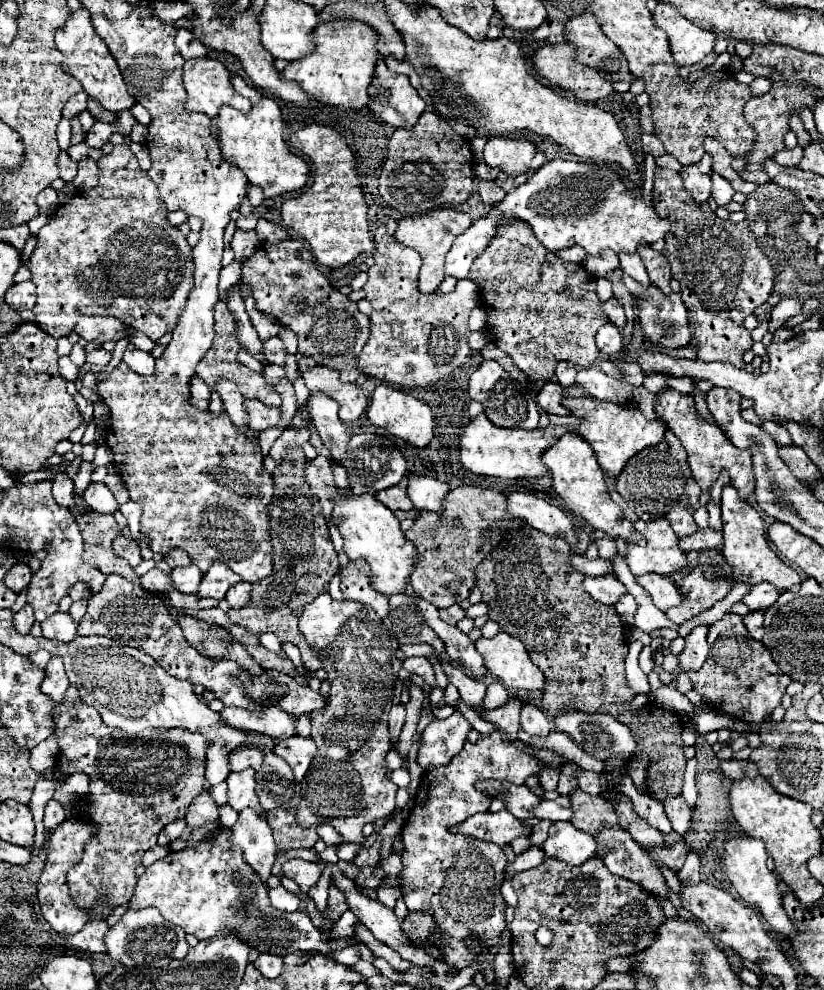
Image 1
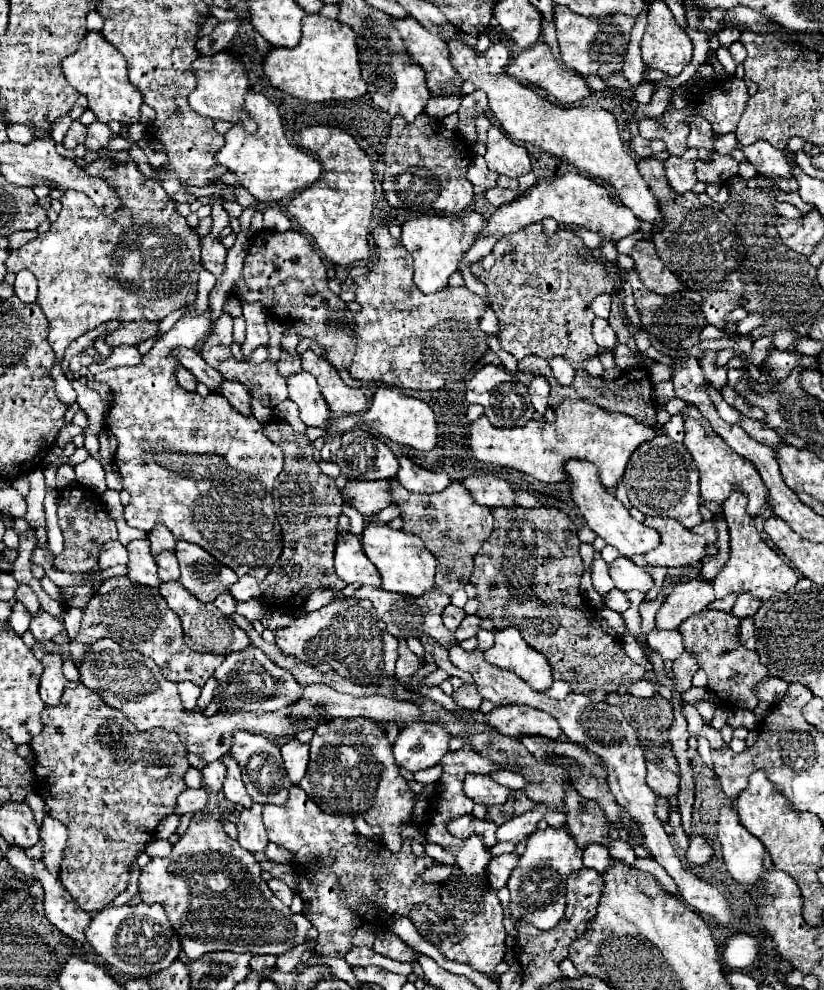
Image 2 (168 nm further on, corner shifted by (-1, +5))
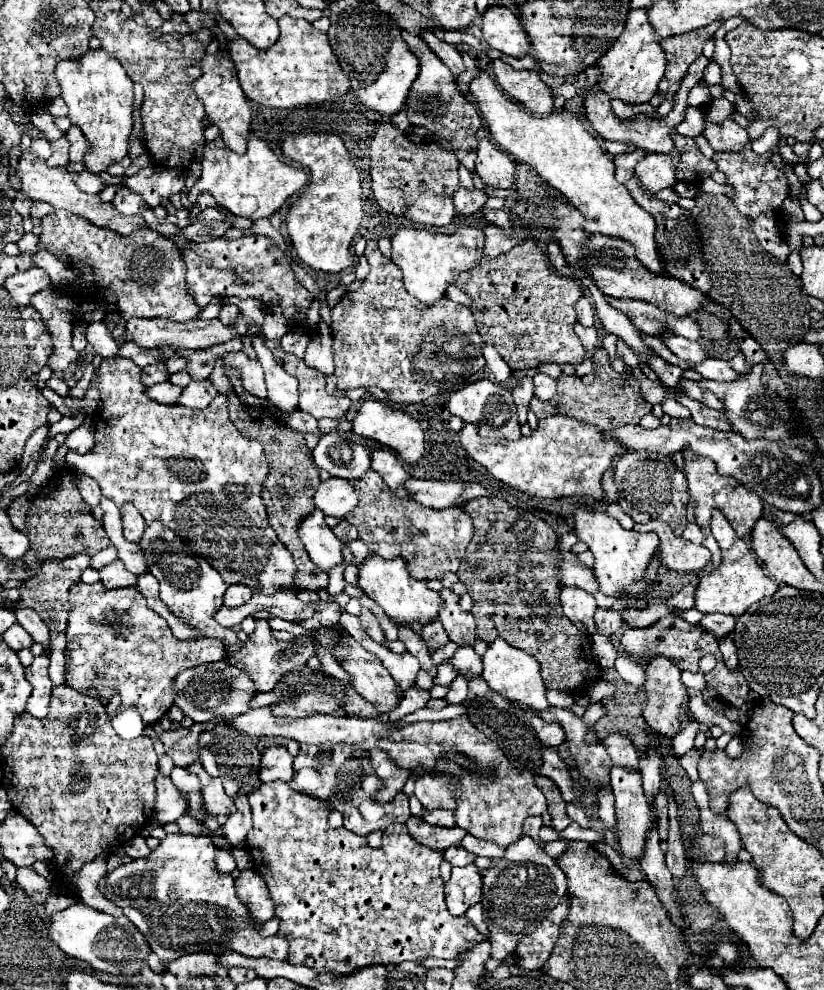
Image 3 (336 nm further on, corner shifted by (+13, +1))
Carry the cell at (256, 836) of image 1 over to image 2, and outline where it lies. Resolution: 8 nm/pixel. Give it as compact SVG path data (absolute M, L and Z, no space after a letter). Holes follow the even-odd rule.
M254 804L252 808L244 808L236 820L238 828L238 844L248 852L264 852L268 844L268 836L262 824L262 804Z

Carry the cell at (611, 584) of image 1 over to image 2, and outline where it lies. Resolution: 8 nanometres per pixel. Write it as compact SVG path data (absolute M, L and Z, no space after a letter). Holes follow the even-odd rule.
M616 588L610 590L606 596L604 596L604 602L608 608L616 610L616 612L624 612L628 608L628 598L624 592L618 592Z

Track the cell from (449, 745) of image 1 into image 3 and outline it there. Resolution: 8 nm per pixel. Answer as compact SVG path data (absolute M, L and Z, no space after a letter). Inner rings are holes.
M378 748L370 750L368 754L370 754L370 764L372 764L376 776L384 782L384 788L380 788L380 792L376 792L376 800L380 800L380 804L386 804L388 800L394 800L394 796L402 790L402 786L406 784L406 780L410 776L410 770L398 768Z

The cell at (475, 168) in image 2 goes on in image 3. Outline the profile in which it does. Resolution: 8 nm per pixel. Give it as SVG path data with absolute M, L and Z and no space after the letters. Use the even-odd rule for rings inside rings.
M458 188L456 196L454 196L454 208L460 216L470 216L470 214L478 214L482 210L486 202L486 194L484 190L464 190L464 188Z

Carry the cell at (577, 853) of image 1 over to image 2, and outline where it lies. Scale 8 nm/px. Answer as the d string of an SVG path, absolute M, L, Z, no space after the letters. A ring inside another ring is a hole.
M548 826L546 830L536 830L526 846L526 852L520 856L518 866L514 868L510 880L508 880L508 890L510 890L510 912L516 920L524 920L534 924L536 928L542 930L550 930L554 928L560 918L564 916L564 906L566 906L566 898L564 898L564 886L552 886L552 876L550 870L554 874L558 874L560 878L568 876L574 870L582 868L582 850L578 848L574 836L566 830L566 826L562 828L554 828Z

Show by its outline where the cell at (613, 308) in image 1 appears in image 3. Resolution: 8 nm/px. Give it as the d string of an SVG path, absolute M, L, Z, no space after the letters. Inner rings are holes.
M582 296L576 302L576 318L582 326L592 326L594 324L594 306L590 304L590 300L586 296Z

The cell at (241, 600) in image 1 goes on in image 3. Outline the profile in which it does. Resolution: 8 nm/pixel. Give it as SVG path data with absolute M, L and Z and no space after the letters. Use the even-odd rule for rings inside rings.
M232 584L228 590L226 590L226 596L224 596L224 606L228 608L238 608L238 606L244 606L252 596L252 590L244 584Z

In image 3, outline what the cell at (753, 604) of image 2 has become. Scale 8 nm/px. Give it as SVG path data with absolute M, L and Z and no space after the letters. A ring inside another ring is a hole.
M706 614L700 620L700 626L708 628L708 632L712 632L718 640L728 636L734 630L734 624L736 624L736 618L734 616L724 616L724 614Z

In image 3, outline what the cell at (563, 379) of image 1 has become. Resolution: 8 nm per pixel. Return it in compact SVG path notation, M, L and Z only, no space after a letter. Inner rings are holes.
M536 374L534 376L534 396L540 400L550 400L556 392L556 380L548 374Z

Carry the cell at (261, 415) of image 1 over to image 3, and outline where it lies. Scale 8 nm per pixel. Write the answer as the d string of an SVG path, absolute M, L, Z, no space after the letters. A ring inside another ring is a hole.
M198 380L198 382L190 382L182 396L178 398L178 404L188 406L188 408L196 408L202 410L206 408L214 398L218 396L218 390L212 386L210 380Z

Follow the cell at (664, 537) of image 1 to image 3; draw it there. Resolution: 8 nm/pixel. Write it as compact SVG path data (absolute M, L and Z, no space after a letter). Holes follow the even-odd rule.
M648 522L648 524L634 524L634 530L640 532L656 532L660 538L660 546L658 546L658 562L668 566L670 570L678 570L678 572L696 572L702 570L710 564L712 554L708 548L704 548L702 544L692 544L680 536L676 536L672 532L672 528L664 522Z

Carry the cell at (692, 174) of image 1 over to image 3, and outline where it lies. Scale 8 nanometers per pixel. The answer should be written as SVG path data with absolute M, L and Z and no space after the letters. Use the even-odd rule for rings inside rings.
M646 154L636 164L636 178L650 192L670 188L676 184L676 154Z

